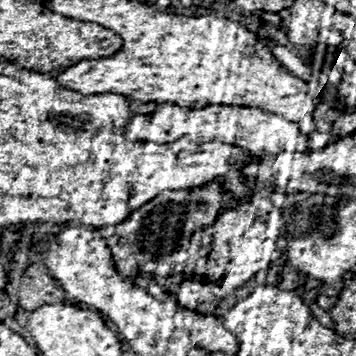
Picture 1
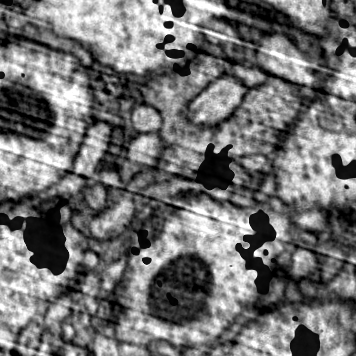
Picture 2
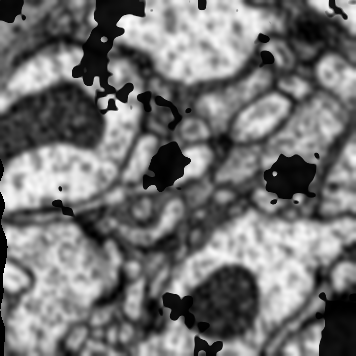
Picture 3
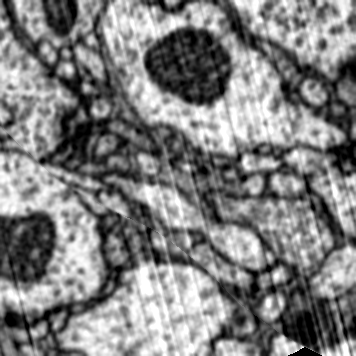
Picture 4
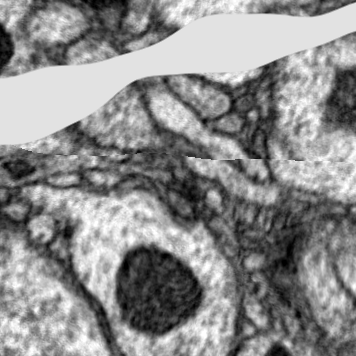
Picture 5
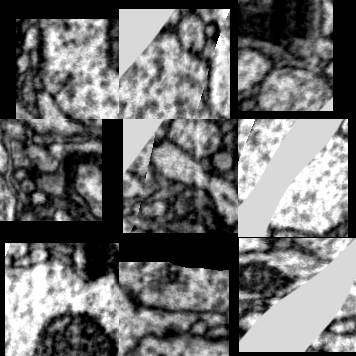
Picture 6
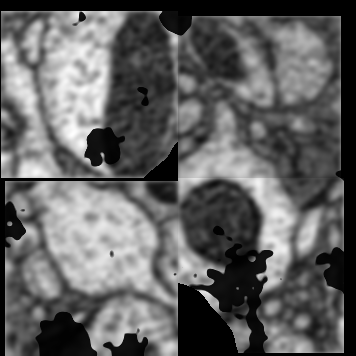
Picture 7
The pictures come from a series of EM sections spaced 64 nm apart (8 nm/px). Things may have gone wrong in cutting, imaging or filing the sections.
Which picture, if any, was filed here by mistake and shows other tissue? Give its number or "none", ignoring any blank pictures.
1

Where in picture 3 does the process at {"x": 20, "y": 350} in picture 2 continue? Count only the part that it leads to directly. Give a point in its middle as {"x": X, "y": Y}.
{"x": 74, "y": 342}

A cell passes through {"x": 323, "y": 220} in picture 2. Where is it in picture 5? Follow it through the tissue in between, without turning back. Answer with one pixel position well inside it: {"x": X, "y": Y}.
{"x": 169, "y": 293}

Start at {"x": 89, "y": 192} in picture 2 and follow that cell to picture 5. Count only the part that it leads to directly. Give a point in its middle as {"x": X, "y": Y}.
{"x": 247, "y": 214}

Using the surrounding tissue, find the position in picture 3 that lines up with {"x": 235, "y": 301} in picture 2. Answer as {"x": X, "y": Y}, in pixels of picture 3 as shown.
{"x": 279, "y": 313}

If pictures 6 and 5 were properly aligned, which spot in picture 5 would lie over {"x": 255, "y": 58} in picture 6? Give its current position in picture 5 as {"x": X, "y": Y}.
{"x": 59, "y": 19}

